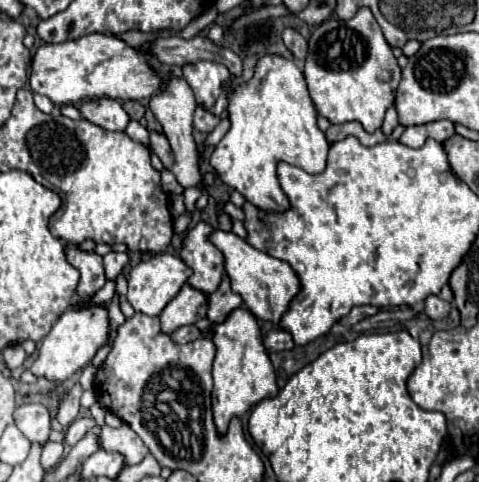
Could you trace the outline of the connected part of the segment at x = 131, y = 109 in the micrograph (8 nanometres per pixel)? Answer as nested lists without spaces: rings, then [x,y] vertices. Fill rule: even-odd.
[[[128,100],[128,102],[124,102],[122,104],[122,108],[134,118],[134,120],[140,120],[140,118],[144,118],[144,106],[140,104],[140,102],[136,102],[136,100]]]

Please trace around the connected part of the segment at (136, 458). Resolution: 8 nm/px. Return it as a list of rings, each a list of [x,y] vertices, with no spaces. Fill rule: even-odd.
[[[122,424],[120,428],[102,428],[102,448],[110,452],[120,452],[126,466],[142,462],[142,458],[148,454],[148,448],[128,424]]]

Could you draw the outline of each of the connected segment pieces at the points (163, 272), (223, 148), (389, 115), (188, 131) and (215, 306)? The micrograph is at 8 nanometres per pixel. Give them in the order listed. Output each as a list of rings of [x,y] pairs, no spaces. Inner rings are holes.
[[[168,252],[154,254],[146,262],[138,262],[136,266],[130,268],[128,272],[128,302],[132,304],[134,310],[148,314],[148,316],[160,316],[164,306],[180,292],[180,288],[186,284],[190,278],[192,270],[178,258]]]
[[[268,54],[256,60],[254,76],[248,82],[236,84],[228,92],[230,128],[210,156],[210,164],[218,178],[230,188],[238,190],[246,200],[270,212],[288,208],[286,194],[276,178],[276,164],[288,162],[318,174],[326,168],[328,140],[316,126],[316,108],[310,100],[302,70],[294,60],[278,54]]]
[[[390,106],[390,108],[386,110],[386,118],[384,118],[384,124],[382,124],[384,134],[386,134],[386,136],[390,136],[390,132],[394,130],[394,126],[396,126],[396,124],[398,124],[398,116],[396,116],[394,106]]]
[[[170,74],[164,92],[158,92],[156,96],[152,96],[148,106],[150,106],[152,114],[156,116],[156,120],[162,124],[162,130],[164,130],[164,134],[172,146],[172,152],[176,156],[172,174],[184,188],[198,186],[202,178],[200,178],[200,168],[198,168],[198,148],[192,138],[192,116],[196,110],[196,100],[194,100],[192,88],[188,86],[188,82],[184,78],[176,78],[174,74]]]
[[[224,276],[220,288],[214,292],[214,296],[208,298],[208,314],[206,314],[206,318],[210,320],[212,326],[216,326],[216,324],[224,322],[230,316],[230,312],[240,308],[240,306],[242,306],[242,298],[232,292],[230,280],[226,280],[226,276]]]

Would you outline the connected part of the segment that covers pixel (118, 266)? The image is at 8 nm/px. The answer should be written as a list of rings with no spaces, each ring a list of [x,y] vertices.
[[[108,252],[104,256],[104,266],[106,266],[106,280],[116,280],[120,276],[120,272],[128,266],[130,258],[128,254],[120,254],[120,252]]]

